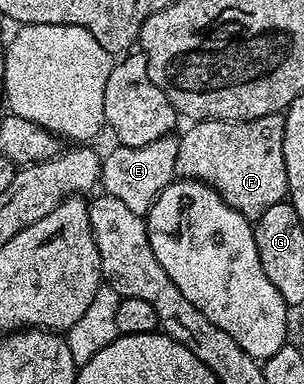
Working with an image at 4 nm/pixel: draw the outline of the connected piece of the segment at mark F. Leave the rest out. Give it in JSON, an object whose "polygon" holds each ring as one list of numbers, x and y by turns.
{"polygon":[[281,113,253,120,197,120,187,125,178,146,177,177,208,184,230,207,255,222,270,206,288,195,286,158,282,154,284,118]]}

